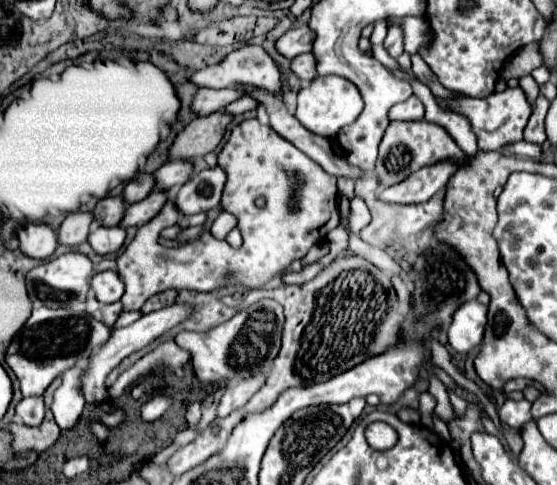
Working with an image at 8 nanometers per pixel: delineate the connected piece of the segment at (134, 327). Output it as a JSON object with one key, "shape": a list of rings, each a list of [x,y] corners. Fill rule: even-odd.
{"shape":[[[171,305],[159,311],[151,311],[147,315],[141,315],[137,321],[133,321],[131,325],[123,327],[123,329],[113,329],[111,337],[99,345],[99,349],[95,349],[83,365],[83,375],[79,379],[79,391],[85,397],[87,403],[101,403],[107,399],[107,389],[105,389],[105,377],[121,363],[121,359],[125,359],[127,355],[143,349],[145,345],[149,345],[153,339],[161,337],[165,331],[169,331],[171,327],[175,327],[177,323],[181,323],[183,319],[187,319],[191,313],[189,305]]]}

